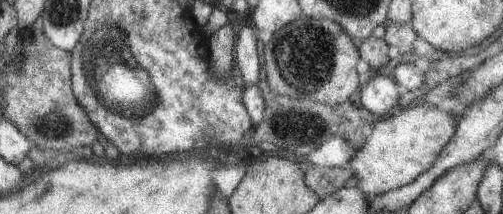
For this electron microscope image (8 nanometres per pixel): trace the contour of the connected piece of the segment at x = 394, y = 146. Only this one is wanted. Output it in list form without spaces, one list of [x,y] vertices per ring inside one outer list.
[[[425,102],[406,110],[396,110],[374,124],[372,133],[356,150],[346,168],[358,178],[357,186],[368,198],[405,186],[430,169],[454,137],[457,123],[450,111],[441,111]]]

